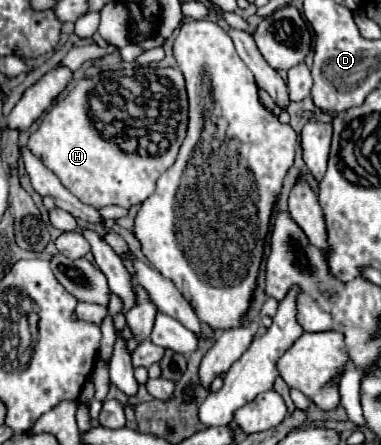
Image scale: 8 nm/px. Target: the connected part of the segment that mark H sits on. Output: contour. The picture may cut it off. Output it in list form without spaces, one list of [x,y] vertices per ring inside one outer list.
[[[144,66],[132,68],[132,72],[136,72],[136,76],[132,76],[132,84],[124,84],[124,94],[120,92],[124,102],[120,102],[120,108],[114,110],[122,110],[122,116],[132,112],[128,118],[136,118],[136,108],[126,108],[128,92],[132,92],[132,96],[140,96],[140,88],[148,88],[148,116],[152,116],[152,120],[148,120],[148,138],[144,146],[120,148],[92,128],[84,100],[88,100],[88,92],[92,90],[92,84],[96,84],[94,78],[76,82],[76,86],[62,100],[54,102],[46,110],[38,130],[28,138],[28,148],[32,154],[58,176],[62,186],[94,208],[104,208],[110,204],[130,208],[142,204],[154,192],[158,176],[174,164],[186,138],[188,98],[182,72],[178,68],[156,68],[156,72],[152,72],[152,66],[148,66],[148,72],[144,72]]]

